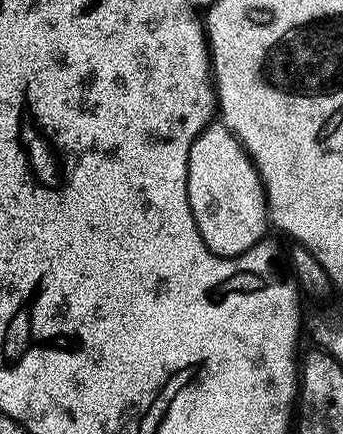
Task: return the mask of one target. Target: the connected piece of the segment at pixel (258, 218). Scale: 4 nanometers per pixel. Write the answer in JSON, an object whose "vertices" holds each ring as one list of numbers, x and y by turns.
{"vertices":[[212,123,195,138,190,146,190,151,187,153,186,196,197,230,201,233,205,246,214,255,232,258,245,253,264,239,266,235,264,232,269,228,269,219,266,194,258,170,239,139,229,133,222,123]]}

